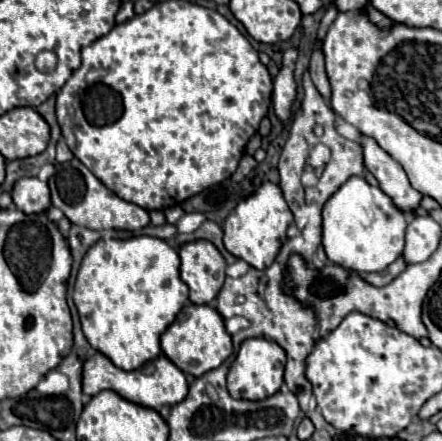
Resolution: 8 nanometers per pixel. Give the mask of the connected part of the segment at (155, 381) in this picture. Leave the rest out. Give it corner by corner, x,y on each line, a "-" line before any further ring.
95,353
83,365
83,393
85,395
97,395
103,389
111,389
131,403
159,411
163,405
171,407
171,405
177,405
179,401
183,401
187,397
189,385
187,385
185,373
181,369
177,369
165,355
161,355
159,359
153,361
151,373
145,373
143,369
123,371
123,369
115,367
111,363
111,359
107,359
103,353

